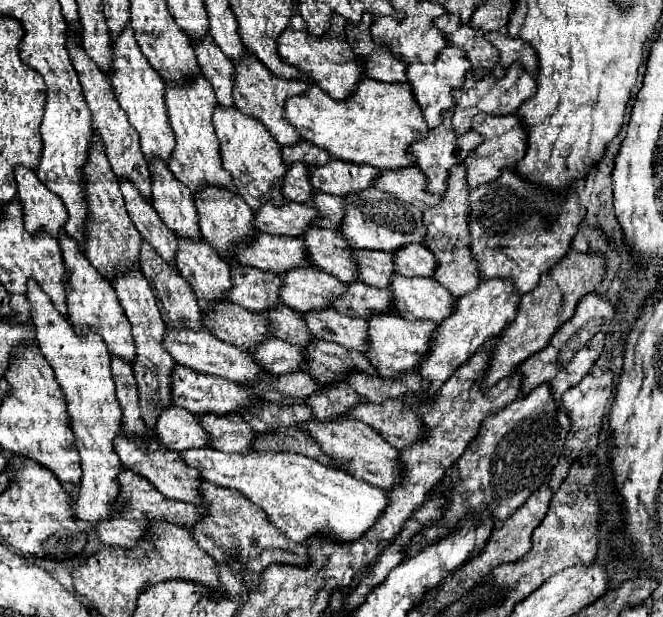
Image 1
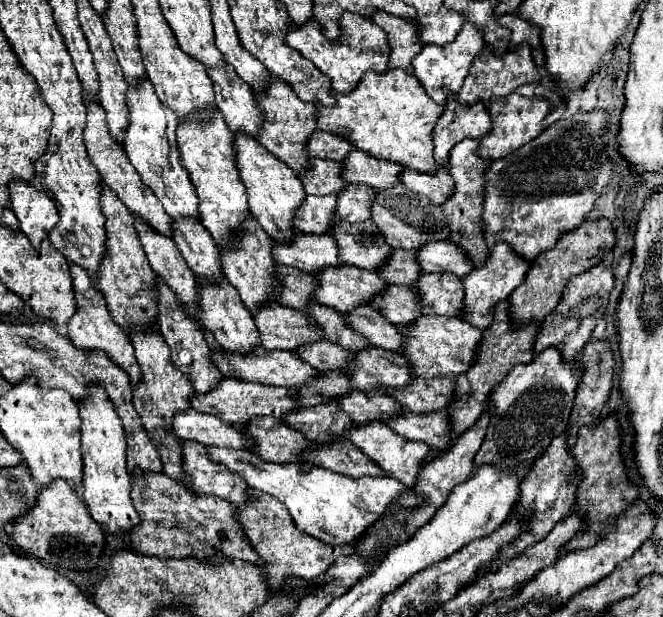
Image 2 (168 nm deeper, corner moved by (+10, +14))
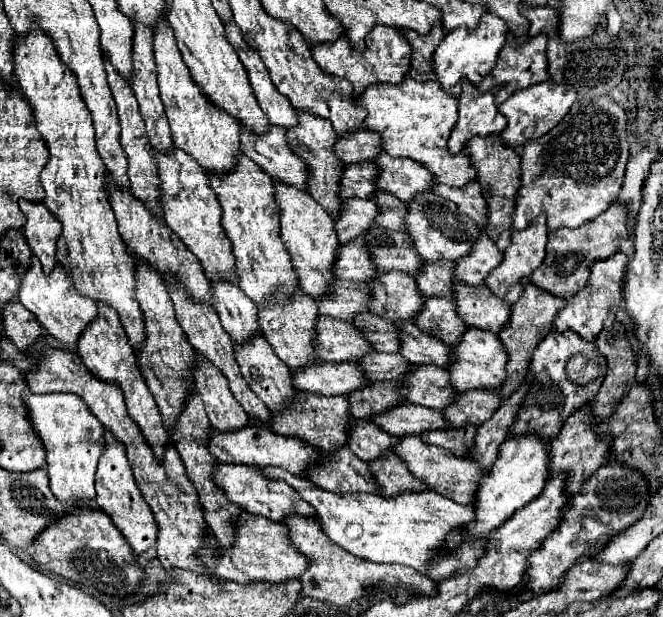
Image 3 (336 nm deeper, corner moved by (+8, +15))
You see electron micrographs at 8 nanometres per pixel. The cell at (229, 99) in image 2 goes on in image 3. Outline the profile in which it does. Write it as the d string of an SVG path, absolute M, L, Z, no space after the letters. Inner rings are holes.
M240 125L240 143L242 151L252 157L252 161L274 181L284 181L284 185L308 191L306 163L302 157L294 155L282 127L270 125L266 135L252 135Z

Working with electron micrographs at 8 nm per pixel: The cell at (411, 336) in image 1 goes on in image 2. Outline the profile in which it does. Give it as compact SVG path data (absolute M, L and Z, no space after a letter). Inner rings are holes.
M420 316L410 326L400 326L404 334L404 350L402 356L408 358L408 366L416 376L432 378L432 376L458 376L470 368L474 360L474 350L482 338L482 332L470 326L460 318L448 316Z

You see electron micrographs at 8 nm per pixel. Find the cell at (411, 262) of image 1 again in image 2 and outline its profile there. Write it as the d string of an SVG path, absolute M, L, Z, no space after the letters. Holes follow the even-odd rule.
M448 240L444 242L428 242L428 246L420 246L416 252L416 262L424 272L452 272L464 276L472 270L470 260Z

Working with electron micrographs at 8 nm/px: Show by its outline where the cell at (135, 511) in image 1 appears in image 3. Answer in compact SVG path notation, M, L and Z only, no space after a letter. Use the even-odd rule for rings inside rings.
M242 513L236 525L236 539L230 549L224 547L208 547L200 551L202 563L218 577L234 583L250 583L250 581L266 581L266 583L282 583L288 579L298 579L302 575L302 569L308 567L310 561L286 541L286 525L274 523L266 517L258 517L252 513ZM216 551L222 551L220 559L214 557Z

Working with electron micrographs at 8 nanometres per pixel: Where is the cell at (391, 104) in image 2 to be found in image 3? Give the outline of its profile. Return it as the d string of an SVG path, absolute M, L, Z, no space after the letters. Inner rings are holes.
M406 77L400 85L378 83L368 87L360 103L368 109L364 127L382 135L382 147L392 157L406 157L422 163L430 169L440 183L450 187L462 187L476 181L478 171L472 167L468 155L452 155L448 151L448 137L458 119L458 99L444 91L438 81L418 83Z

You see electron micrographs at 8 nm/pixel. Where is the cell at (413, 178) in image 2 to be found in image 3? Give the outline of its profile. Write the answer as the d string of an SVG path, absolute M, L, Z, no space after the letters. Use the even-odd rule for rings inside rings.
M468 183L466 187L448 187L448 185L436 185L434 193L438 197L444 197L458 205L462 213L466 213L472 221L476 221L482 229L488 225L486 217L486 199L482 197L482 187L478 183Z

